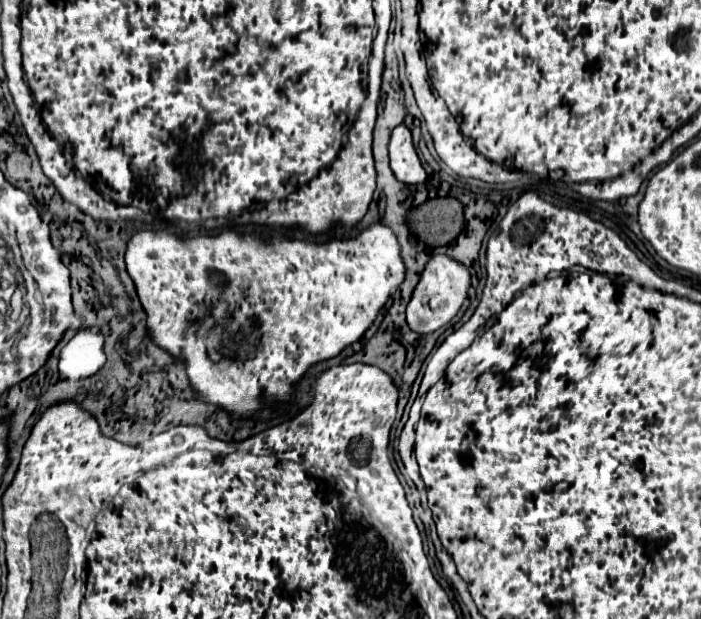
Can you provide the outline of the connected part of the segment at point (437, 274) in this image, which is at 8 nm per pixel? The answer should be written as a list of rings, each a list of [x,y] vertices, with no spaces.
[[[432,253],[424,271],[420,273],[420,281],[418,281],[418,285],[412,293],[412,299],[406,307],[406,321],[408,321],[410,329],[426,335],[426,333],[432,333],[432,331],[440,329],[450,319],[454,319],[458,309],[466,301],[470,279],[472,277],[470,277],[470,271],[468,271],[466,265],[462,265],[454,257]]]

